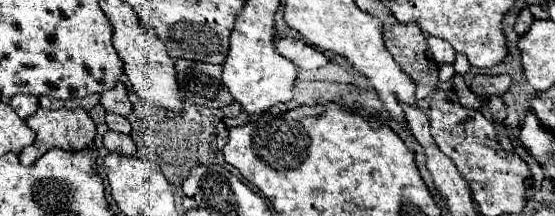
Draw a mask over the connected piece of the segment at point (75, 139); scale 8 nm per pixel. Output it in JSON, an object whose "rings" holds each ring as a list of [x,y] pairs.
{"rings":[[[39,107],[29,119],[27,119],[27,125],[37,133],[37,139],[33,141],[33,145],[25,147],[21,153],[19,153],[19,161],[23,165],[33,165],[43,153],[47,153],[49,149],[53,147],[59,147],[59,149],[67,149],[67,151],[81,151],[85,147],[89,147],[93,143],[93,137],[95,137],[95,123],[91,121],[91,117],[83,111],[83,109],[43,109]]]}

